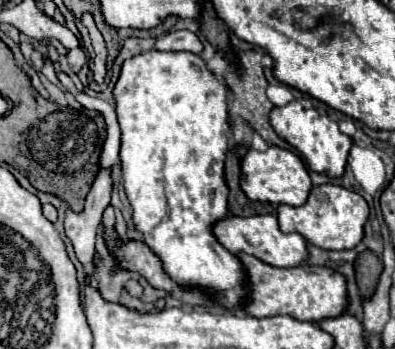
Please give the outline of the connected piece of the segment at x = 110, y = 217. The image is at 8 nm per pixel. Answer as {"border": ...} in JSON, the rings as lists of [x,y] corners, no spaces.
{"border":[[[108,205],[102,217],[102,223],[106,227],[106,239],[112,247],[114,257],[128,269],[138,271],[142,277],[148,279],[148,283],[156,289],[164,289],[168,293],[172,293],[176,299],[180,299],[182,303],[188,303],[192,307],[196,305],[206,305],[210,307],[212,303],[200,293],[200,291],[188,291],[184,287],[180,287],[178,283],[174,283],[162,269],[162,263],[158,261],[158,257],[146,247],[144,241],[120,241],[114,233],[114,207]]]}

